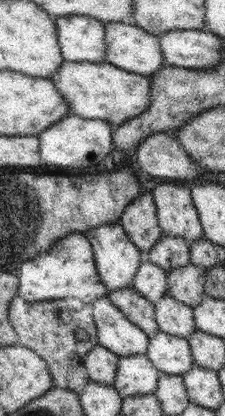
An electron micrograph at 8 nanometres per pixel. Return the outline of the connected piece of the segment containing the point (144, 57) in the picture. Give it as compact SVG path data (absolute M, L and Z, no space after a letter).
M131 22L105 23L108 63L127 72L151 77L165 65L160 37Z

